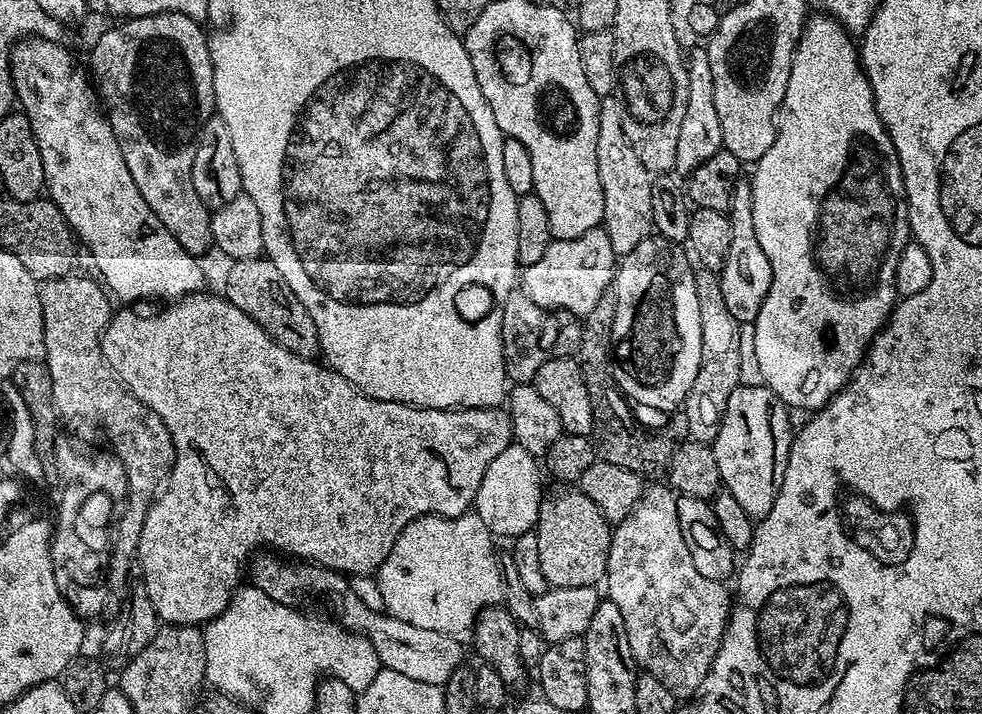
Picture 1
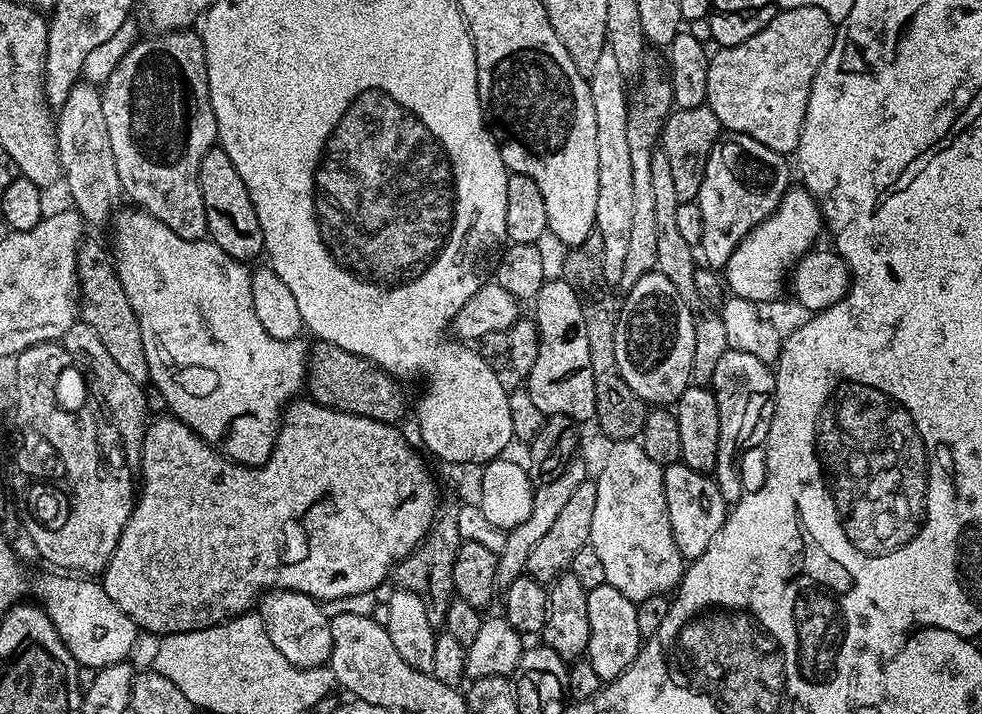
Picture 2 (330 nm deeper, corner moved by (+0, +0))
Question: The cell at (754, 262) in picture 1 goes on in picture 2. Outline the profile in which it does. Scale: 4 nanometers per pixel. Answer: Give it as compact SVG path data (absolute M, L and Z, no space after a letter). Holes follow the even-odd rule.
M735 134L725 135L716 141L710 150L706 170L702 178L702 190L698 197L698 203L702 210L702 238L698 245L698 252L704 255L704 260L710 267L716 270L723 269L728 263L730 254L742 242L742 238L774 211L778 202L784 197L784 193L790 187L788 181L788 164L781 153L762 146L762 142L754 142L749 136Z

